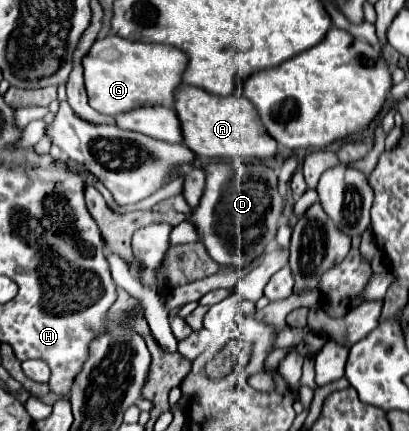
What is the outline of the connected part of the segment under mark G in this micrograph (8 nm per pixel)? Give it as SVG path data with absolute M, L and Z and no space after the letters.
M117 35L97 39L83 57L83 77L89 103L103 115L119 115L135 107L173 107L173 93L183 83L179 71L183 71L187 55L175 51L175 47L159 43L127 41Z

